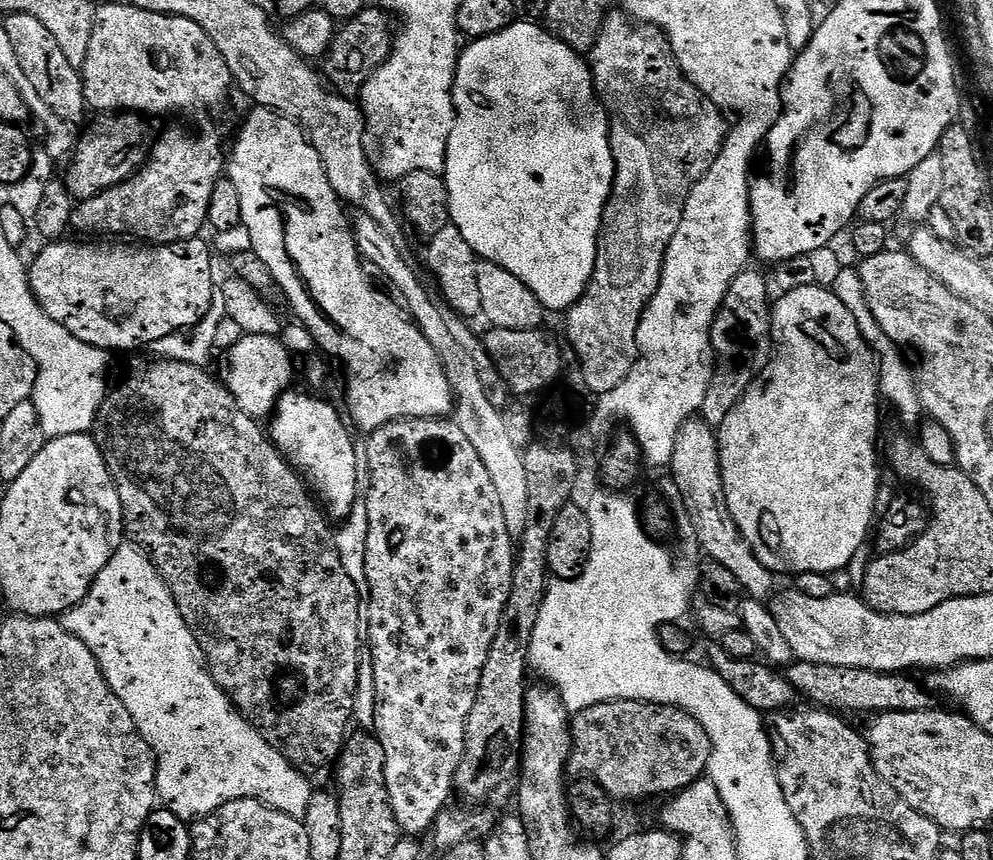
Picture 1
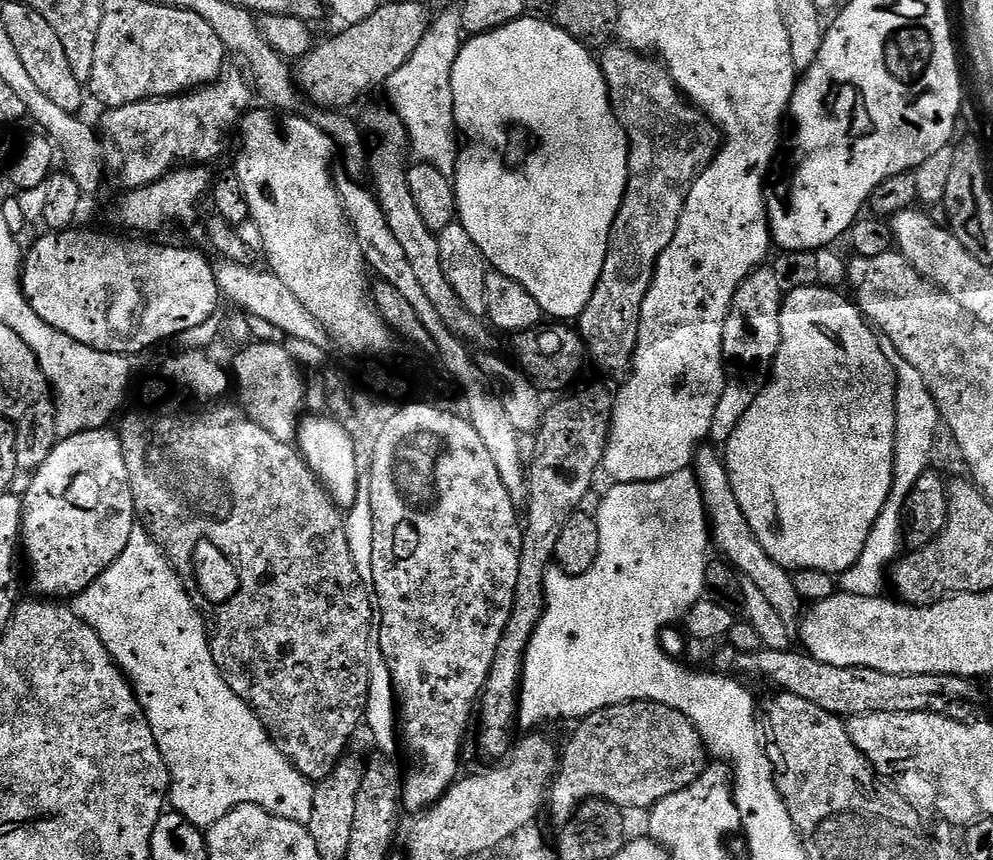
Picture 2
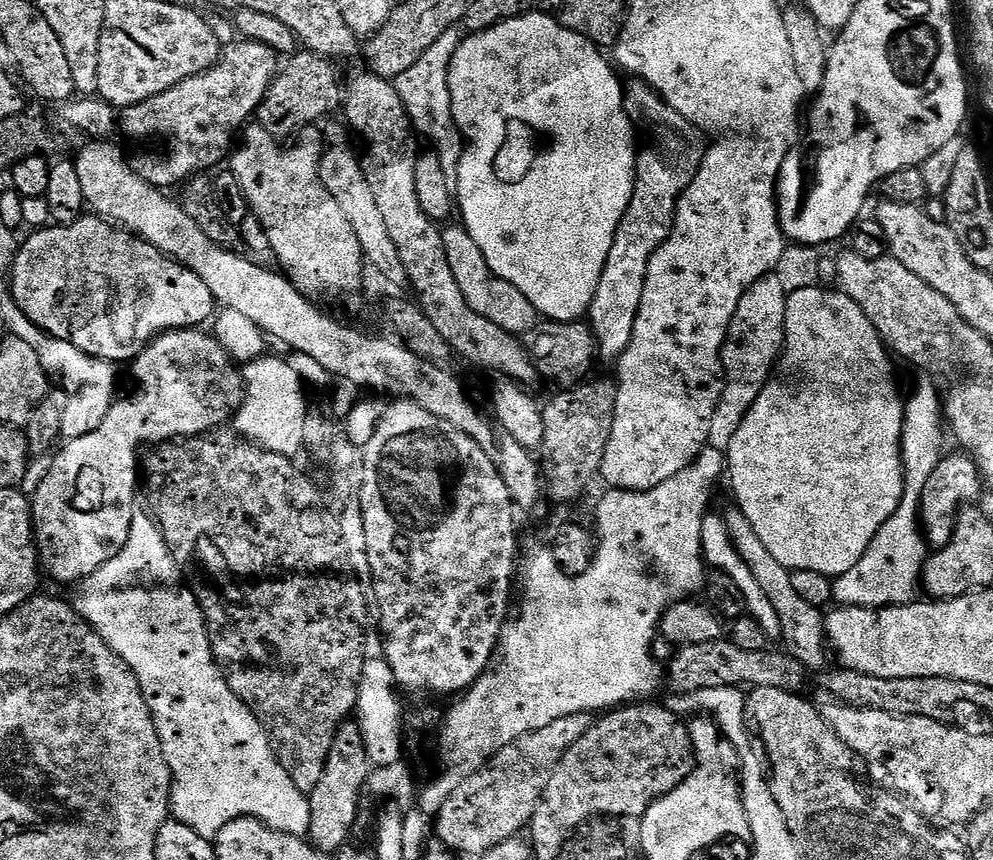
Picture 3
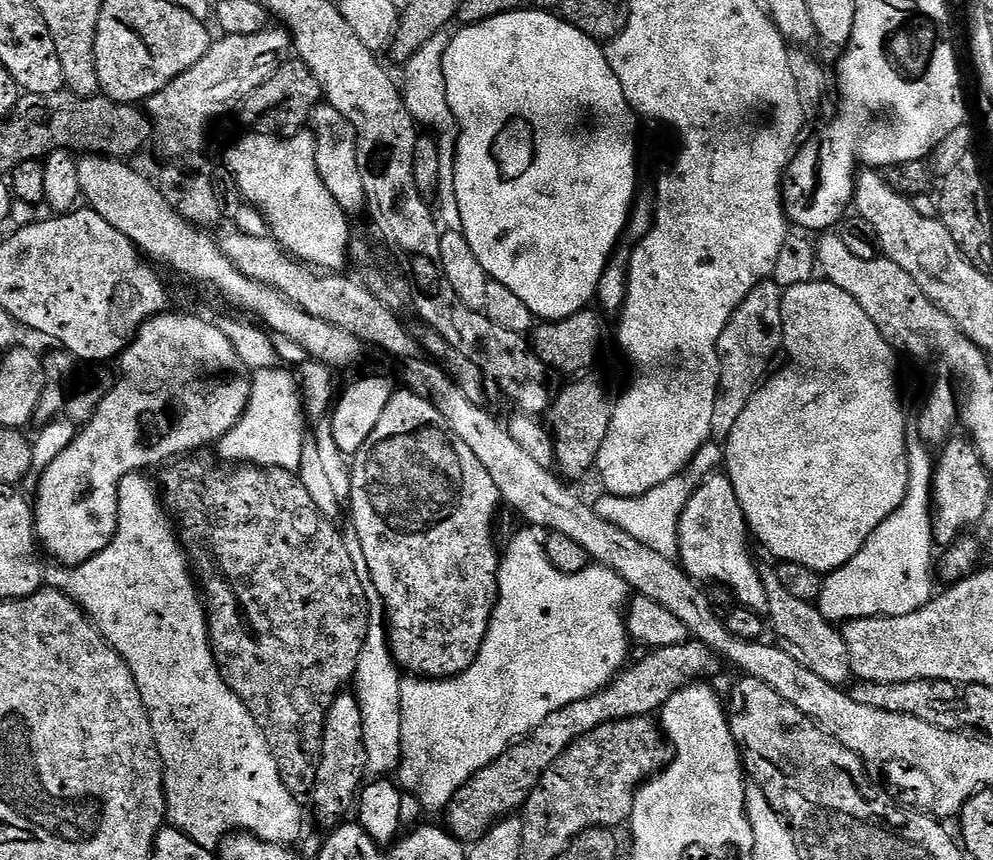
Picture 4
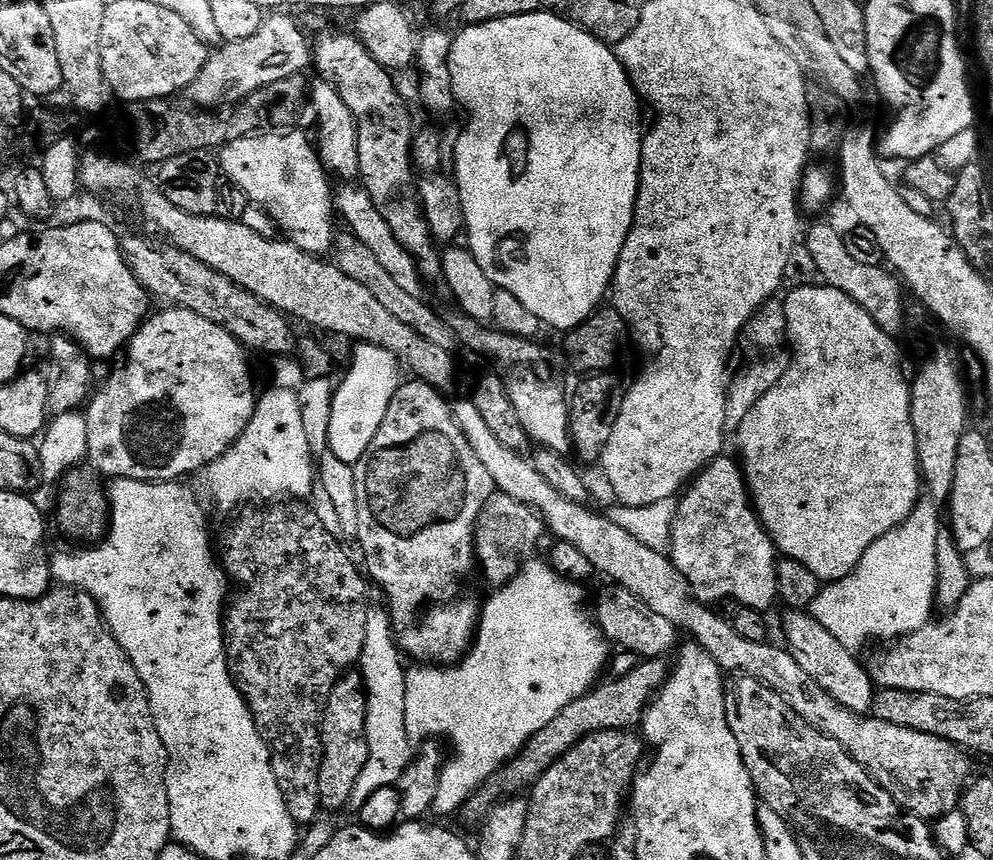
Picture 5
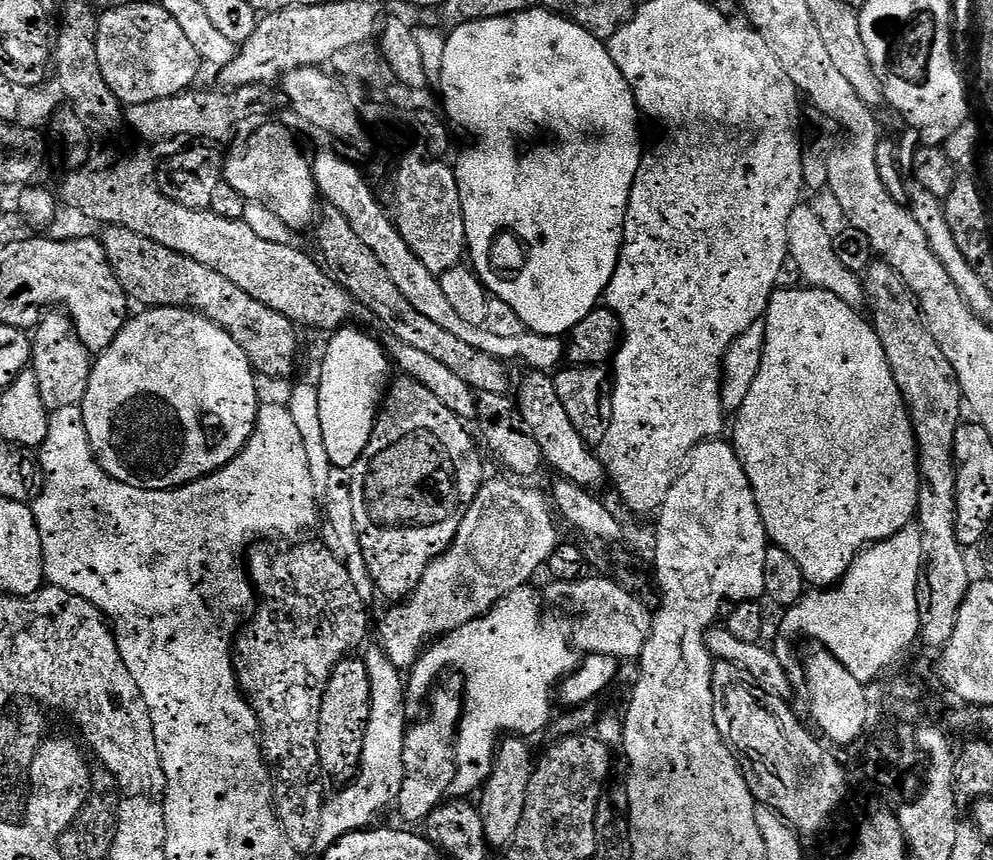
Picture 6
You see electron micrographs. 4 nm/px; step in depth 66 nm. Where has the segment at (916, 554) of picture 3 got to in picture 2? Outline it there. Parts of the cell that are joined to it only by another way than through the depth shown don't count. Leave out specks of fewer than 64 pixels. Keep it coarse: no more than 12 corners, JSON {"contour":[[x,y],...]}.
{"contour":[[896,395],[891,492],[854,566],[839,577],[879,596],[903,547],[905,502],[929,469],[939,412]]}

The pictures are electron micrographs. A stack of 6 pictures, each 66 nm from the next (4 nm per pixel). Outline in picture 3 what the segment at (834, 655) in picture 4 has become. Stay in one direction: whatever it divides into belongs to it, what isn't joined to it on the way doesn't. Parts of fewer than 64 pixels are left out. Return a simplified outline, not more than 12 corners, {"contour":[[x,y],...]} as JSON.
{"contour":[[735,506],[726,530],[766,600],[782,640],[805,667],[827,669],[825,613],[790,583]]}

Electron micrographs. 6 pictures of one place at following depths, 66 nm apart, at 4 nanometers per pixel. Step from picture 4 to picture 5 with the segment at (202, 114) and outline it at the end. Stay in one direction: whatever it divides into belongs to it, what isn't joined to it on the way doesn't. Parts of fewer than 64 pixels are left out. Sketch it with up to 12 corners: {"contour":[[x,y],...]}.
{"contour":[[268,14],[250,38],[224,42],[190,85],[215,109],[295,77],[310,40],[288,14]]}

